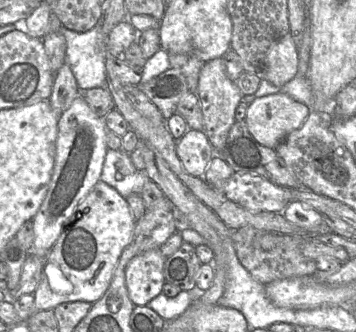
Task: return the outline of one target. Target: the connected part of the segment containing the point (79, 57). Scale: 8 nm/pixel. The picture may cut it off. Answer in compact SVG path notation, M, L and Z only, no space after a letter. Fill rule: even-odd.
M101 18L93 29L83 33L61 25L60 33L65 37L67 45L65 63L71 68L80 90L104 88L104 55L98 46L101 29Z

